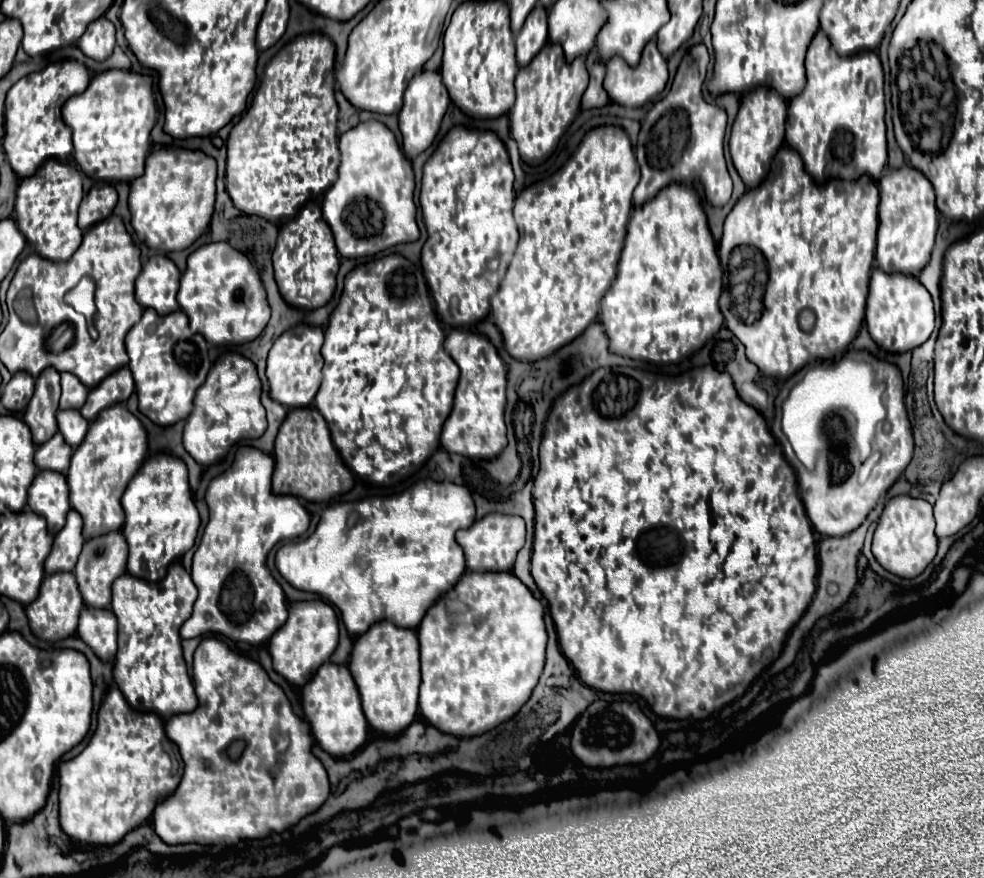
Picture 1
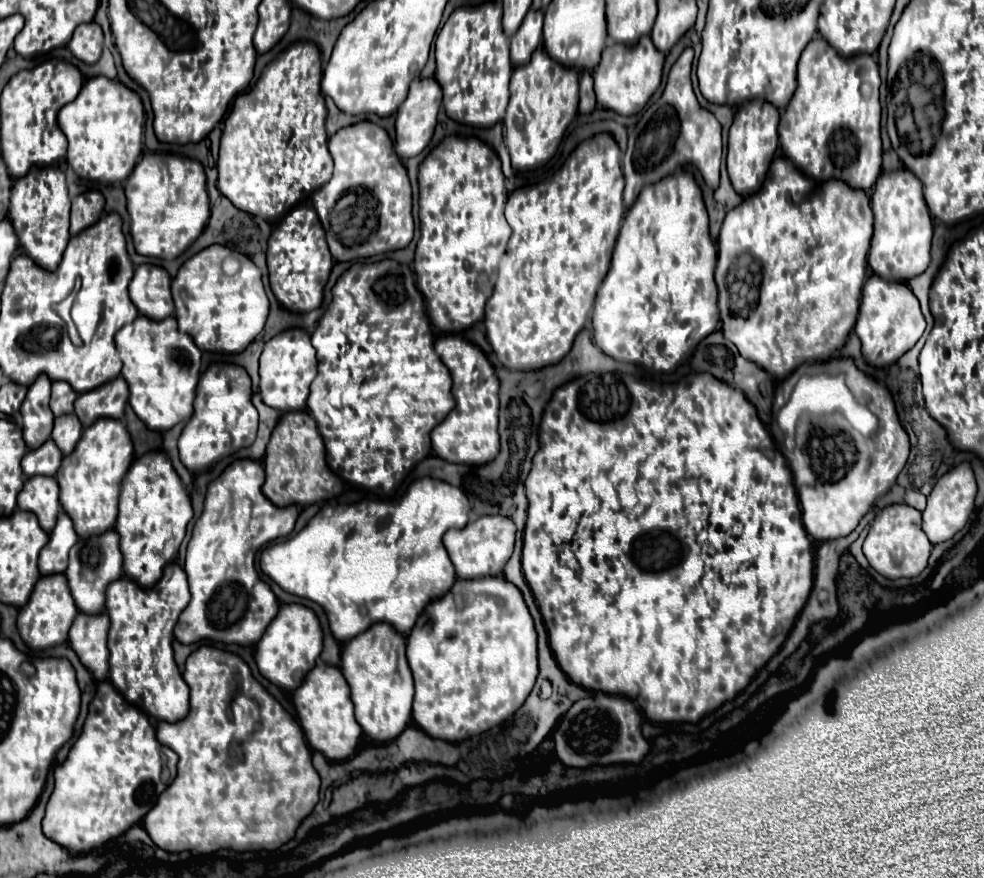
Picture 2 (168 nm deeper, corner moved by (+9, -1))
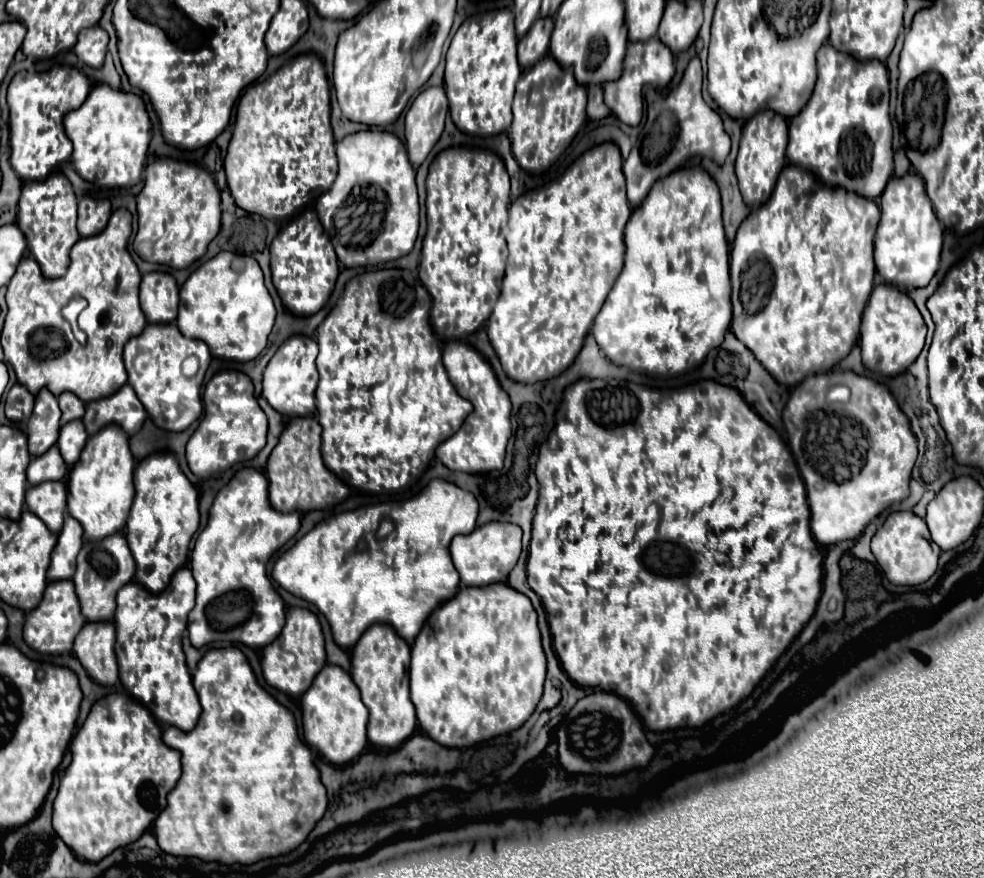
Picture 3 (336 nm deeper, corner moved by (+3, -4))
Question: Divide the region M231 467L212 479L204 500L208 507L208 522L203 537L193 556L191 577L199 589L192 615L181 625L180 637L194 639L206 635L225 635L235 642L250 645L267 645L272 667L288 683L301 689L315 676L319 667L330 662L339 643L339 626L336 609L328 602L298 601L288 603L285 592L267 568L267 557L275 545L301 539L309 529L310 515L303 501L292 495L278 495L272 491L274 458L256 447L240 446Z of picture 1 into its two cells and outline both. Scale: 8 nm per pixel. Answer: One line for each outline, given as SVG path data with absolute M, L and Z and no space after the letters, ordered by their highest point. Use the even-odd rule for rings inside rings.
M240 446L231 467L212 479L204 500L208 507L208 522L203 537L193 556L191 577L199 589L192 615L181 625L180 637L194 639L206 635L225 635L235 642L267 645L273 633L288 619L288 601L285 592L267 568L267 557L275 545L301 539L309 529L310 515L303 501L292 495L278 495L272 491L274 458L256 447Z
M319 599L291 602L288 604L287 621L267 642L273 670L298 689L315 676L323 663L330 662L331 655L337 649L340 632L336 611L332 604Z

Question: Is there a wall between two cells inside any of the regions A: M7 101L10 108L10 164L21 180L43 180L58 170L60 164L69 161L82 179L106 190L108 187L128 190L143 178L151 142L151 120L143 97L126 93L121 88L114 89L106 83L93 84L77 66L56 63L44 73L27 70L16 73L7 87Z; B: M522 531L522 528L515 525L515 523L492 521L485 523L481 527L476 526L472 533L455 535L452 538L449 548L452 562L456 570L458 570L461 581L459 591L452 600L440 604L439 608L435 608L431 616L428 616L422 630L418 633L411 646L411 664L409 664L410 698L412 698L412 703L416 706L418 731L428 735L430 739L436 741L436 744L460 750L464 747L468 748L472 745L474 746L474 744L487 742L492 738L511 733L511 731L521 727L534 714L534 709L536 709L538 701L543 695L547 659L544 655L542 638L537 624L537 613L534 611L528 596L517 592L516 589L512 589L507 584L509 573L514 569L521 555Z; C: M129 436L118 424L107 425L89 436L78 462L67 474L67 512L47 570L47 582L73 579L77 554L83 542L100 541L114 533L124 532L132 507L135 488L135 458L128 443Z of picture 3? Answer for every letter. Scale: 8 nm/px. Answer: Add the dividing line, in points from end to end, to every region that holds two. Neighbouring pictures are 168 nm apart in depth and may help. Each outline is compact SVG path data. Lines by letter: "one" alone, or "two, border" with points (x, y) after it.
A: two, border (93, 84), (81, 105), (70, 110), (62, 118), (63, 129), (72, 144), (70, 160)
B: two, border (506, 582), (491, 582), (484, 585), (460, 585)
C: two, border (66, 513), (73, 516), (82, 527), (83, 541)

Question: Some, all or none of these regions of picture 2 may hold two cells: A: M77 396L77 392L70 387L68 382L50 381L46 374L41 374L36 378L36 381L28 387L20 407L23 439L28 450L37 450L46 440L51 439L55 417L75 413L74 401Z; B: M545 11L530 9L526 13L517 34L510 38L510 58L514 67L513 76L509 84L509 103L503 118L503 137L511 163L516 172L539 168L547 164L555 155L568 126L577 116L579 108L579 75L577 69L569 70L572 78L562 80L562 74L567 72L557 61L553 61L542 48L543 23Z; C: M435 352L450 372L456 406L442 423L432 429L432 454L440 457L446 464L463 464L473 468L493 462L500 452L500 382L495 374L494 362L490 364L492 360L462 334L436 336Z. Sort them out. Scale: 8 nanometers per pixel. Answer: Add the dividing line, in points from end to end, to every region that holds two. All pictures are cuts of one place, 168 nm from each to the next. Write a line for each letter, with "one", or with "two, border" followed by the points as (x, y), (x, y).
A: two, border (52, 381), (48, 404), (55, 416)
B: two, border (541, 48), (537, 48), (530, 55), (528, 62), (514, 68)
C: one

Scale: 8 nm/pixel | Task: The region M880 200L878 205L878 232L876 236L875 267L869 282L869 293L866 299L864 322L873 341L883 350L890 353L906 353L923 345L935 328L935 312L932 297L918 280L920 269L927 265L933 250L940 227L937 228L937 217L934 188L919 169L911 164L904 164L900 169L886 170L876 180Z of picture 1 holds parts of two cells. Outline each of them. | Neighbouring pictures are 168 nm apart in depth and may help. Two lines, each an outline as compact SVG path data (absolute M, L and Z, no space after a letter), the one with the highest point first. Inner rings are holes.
M904 164L900 169L886 170L876 180L880 200L878 232L876 236L875 267L885 273L903 273L918 278L920 269L927 265L940 227L937 217L934 188L919 169Z
M872 268L864 322L873 341L890 353L906 353L923 345L935 328L932 297L918 278L903 273L885 273Z

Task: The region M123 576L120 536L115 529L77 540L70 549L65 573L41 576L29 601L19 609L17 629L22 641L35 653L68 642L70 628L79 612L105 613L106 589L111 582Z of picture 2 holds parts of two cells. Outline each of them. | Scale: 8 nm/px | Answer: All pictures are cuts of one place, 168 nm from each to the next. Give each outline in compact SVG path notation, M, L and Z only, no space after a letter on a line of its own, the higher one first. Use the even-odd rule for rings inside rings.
M115 529L107 530L99 536L77 540L70 549L65 575L79 612L93 615L105 613L106 589L111 582L124 576L120 536Z
M65 573L41 576L34 585L29 601L19 609L17 629L27 646L35 653L69 641L73 620L79 614Z

